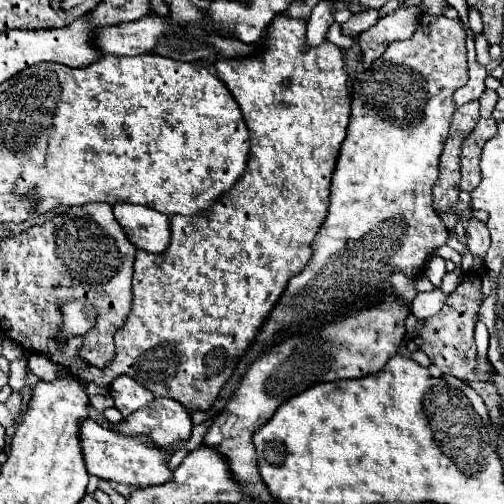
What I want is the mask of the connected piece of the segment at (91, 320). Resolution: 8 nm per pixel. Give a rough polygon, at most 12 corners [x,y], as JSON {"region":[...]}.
{"region":[[67,300],[59,306],[59,348],[69,338],[85,336],[97,312],[89,300]]}

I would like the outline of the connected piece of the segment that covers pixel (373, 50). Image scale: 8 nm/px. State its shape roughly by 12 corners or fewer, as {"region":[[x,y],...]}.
{"region":[[401,6],[357,38],[363,66],[389,42],[411,38],[421,10]]}

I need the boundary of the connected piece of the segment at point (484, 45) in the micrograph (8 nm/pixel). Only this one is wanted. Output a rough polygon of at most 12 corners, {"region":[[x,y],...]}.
{"region":[[483,34],[475,36],[477,60],[483,66],[491,62],[489,42]]}

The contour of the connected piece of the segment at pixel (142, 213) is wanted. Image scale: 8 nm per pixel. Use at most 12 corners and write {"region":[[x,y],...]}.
{"region":[[115,204],[115,220],[137,250],[161,254],[169,218],[149,206]]}

